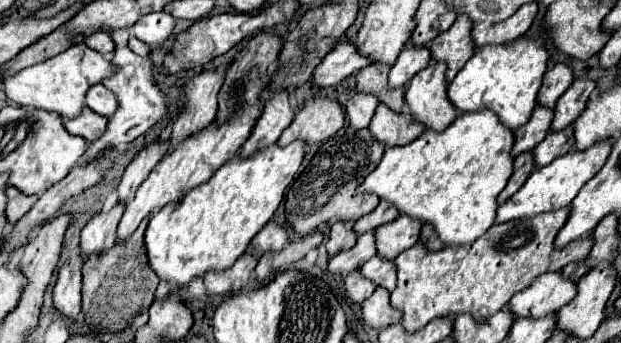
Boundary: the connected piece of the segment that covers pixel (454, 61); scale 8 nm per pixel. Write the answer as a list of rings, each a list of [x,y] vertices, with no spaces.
[[[459,16],[453,26],[439,34],[431,46],[431,62],[445,62],[445,80],[447,84],[455,78],[455,74],[465,66],[465,62],[473,56],[471,44],[471,20],[467,16]]]

